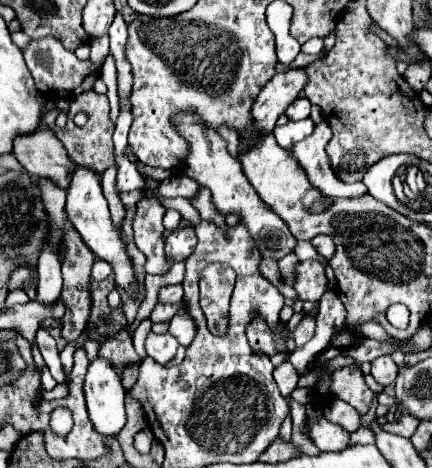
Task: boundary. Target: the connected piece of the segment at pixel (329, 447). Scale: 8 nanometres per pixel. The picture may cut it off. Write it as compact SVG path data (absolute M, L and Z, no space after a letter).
M323 416L313 420L309 428L309 436L321 452L337 452L350 446L351 434Z

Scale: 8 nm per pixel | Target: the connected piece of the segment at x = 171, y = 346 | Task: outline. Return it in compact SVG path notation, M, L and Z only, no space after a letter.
M149 332L147 340L145 340L145 348L147 348L147 354L149 354L155 362L159 362L159 364L165 366L165 364L175 356L175 352L177 352L177 348L179 348L179 342L177 342L175 336L171 336L169 332L167 332L167 334Z

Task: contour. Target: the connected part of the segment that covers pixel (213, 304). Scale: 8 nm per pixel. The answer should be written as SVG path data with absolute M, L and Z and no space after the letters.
M209 264L199 278L199 288L201 288L201 308L207 318L207 328L215 336L225 336L227 326L229 326L229 305L235 284L235 272L225 266L225 264Z

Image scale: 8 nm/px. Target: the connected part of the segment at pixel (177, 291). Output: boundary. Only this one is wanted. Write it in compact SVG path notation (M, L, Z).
M175 284L175 286L163 286L159 292L159 302L163 304L175 304L181 306L183 304L183 286Z

